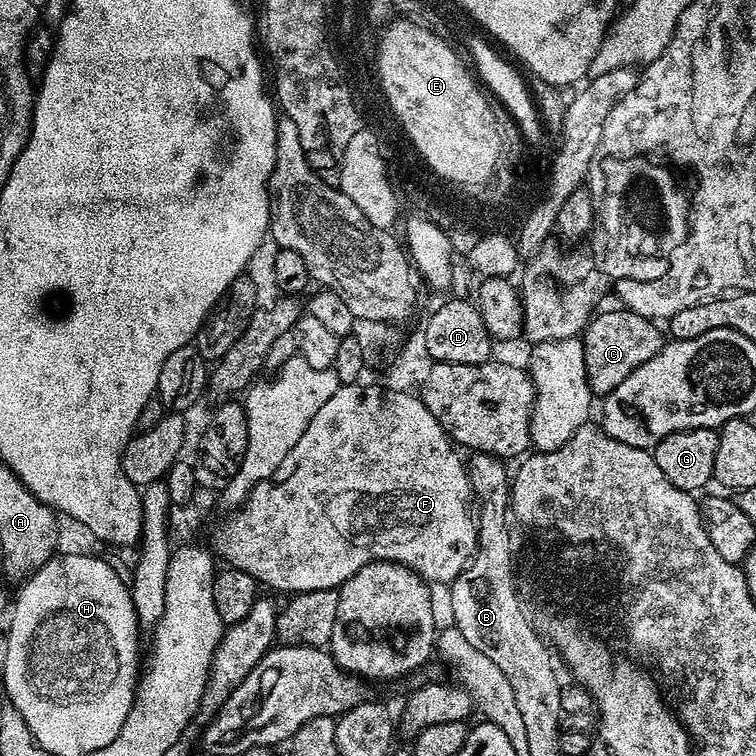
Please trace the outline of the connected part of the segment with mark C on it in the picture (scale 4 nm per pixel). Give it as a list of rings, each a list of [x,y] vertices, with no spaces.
[[[624,308],[597,311],[582,333],[586,374],[593,393],[600,398],[610,395],[618,382],[626,382],[642,362],[650,362],[650,358],[662,351],[666,343],[665,333],[661,325],[660,328],[656,325],[659,323],[655,319]]]

